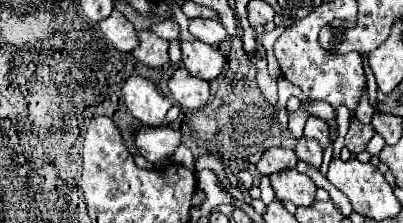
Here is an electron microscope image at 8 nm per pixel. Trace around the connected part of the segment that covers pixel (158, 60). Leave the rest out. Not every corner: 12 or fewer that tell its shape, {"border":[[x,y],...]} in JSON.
{"border":[[138,31],[132,51],[148,67],[168,63],[168,41],[154,31]]}

